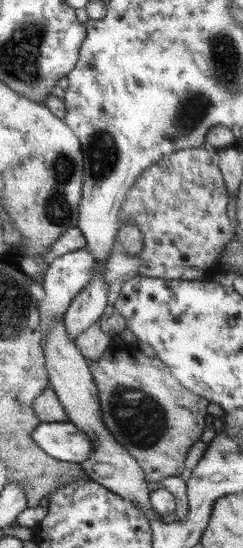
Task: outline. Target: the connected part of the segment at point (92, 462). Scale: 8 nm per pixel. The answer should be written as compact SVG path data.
M64 317L54 319L54 323L50 325L45 336L45 347L43 347L45 355L45 365L48 371L49 387L55 392L58 400L61 402L63 409L67 412L67 419L79 430L87 434L87 438L93 442L93 453L90 459L87 459L81 466L87 472L87 476L91 480L103 485L121 496L129 500L131 503L137 501L137 507L145 506L151 509L158 516L159 521L163 521L165 515L157 513L151 505L147 479L145 479L144 470L141 465L130 455L129 451L119 443L114 435L107 429L107 425L103 423L103 415L101 415L101 401L97 393L97 385L93 379L87 358L81 354L81 350L75 345L75 340L69 338L67 334Z

